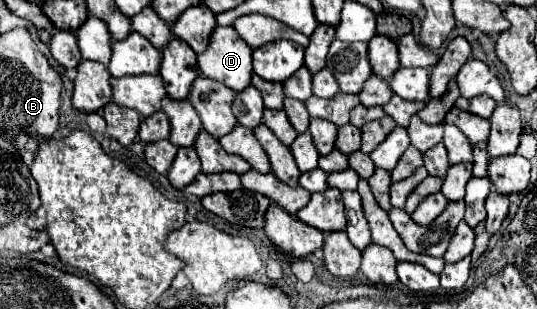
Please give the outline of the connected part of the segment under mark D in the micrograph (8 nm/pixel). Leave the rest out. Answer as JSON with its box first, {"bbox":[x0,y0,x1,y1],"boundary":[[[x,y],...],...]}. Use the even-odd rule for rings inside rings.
{"bbox":[198,27,252,91],"boundary":[[[216,27],[210,37],[210,47],[198,55],[198,71],[224,83],[232,91],[244,91],[252,77],[252,49],[240,39],[234,27]]]}

